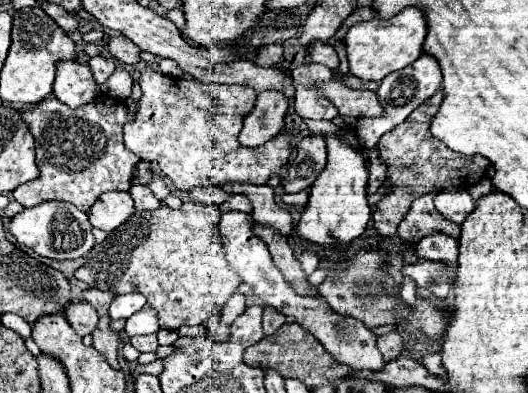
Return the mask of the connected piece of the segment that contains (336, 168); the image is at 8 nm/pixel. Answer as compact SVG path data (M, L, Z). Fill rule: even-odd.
M304 121L310 133L324 133L328 137L328 163L316 183L310 187L308 205L300 217L296 227L298 237L330 247L330 249L346 249L356 237L360 237L370 219L370 207L366 201L366 185L368 185L368 165L366 159L352 147L344 145L334 137L336 125L332 121Z

